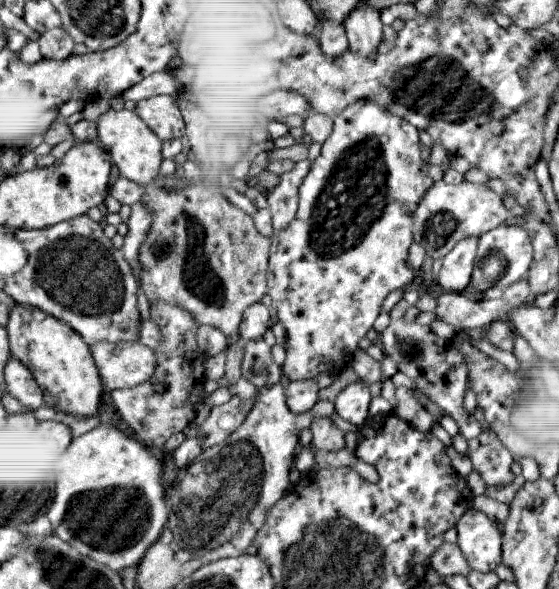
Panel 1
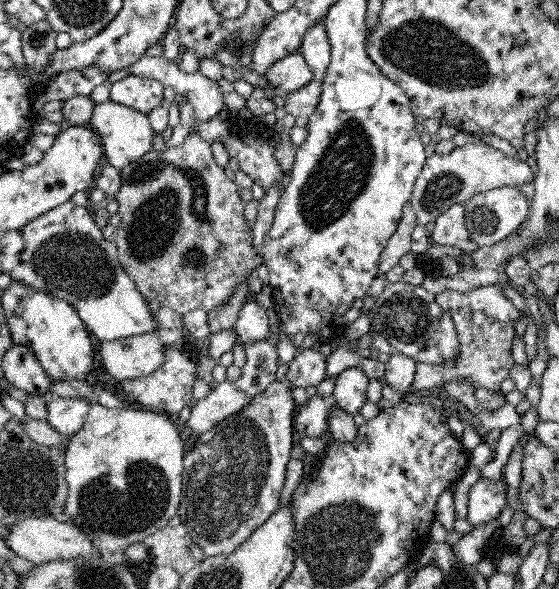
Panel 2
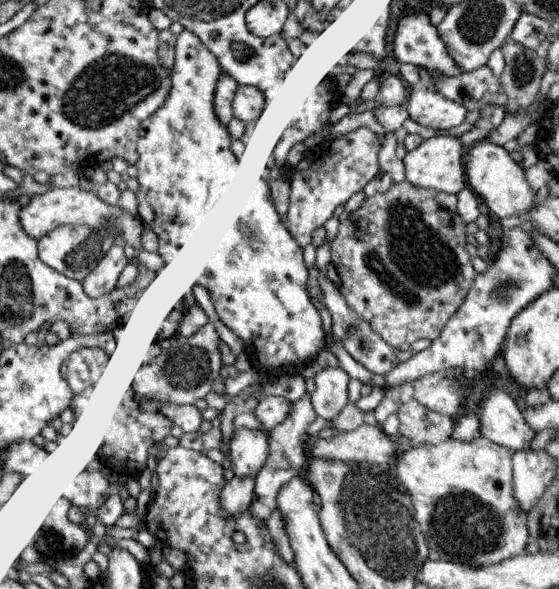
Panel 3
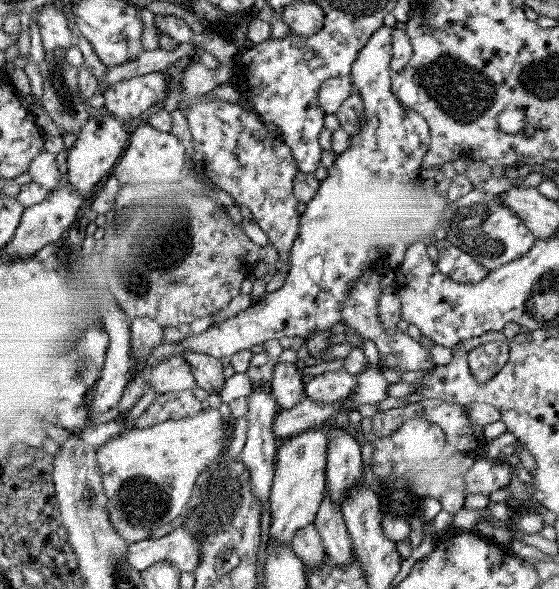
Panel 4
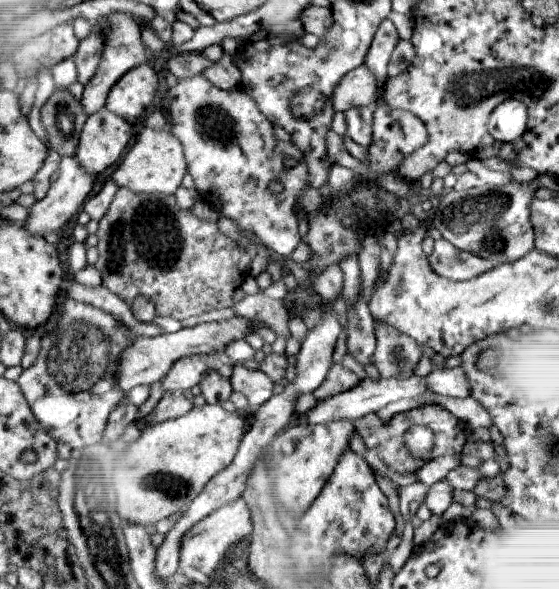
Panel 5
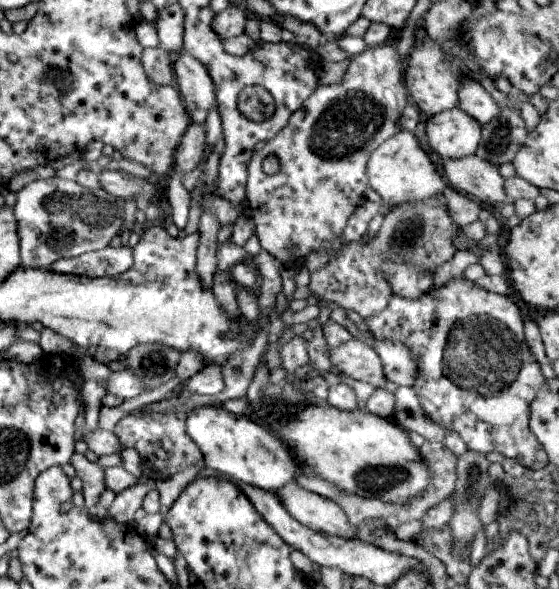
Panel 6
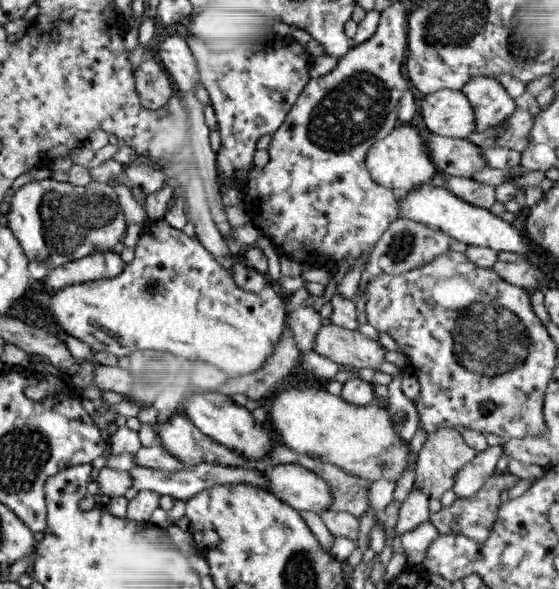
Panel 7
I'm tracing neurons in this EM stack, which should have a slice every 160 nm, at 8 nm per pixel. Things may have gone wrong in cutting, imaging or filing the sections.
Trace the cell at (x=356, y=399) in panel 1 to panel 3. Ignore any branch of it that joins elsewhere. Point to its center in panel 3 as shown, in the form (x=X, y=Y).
(x=246, y=451)

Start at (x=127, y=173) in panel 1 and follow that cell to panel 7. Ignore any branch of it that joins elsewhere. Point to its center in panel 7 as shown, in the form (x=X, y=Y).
(x=398, y=162)

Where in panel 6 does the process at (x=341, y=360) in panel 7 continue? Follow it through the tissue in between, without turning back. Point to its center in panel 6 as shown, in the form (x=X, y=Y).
(x=354, y=359)

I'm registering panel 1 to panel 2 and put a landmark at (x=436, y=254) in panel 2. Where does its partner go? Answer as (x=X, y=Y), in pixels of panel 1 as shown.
(x=442, y=288)

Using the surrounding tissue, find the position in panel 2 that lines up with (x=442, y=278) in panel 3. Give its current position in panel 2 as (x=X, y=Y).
(x=138, y=249)

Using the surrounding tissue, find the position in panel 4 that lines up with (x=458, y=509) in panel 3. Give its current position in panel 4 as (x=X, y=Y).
(x=138, y=490)

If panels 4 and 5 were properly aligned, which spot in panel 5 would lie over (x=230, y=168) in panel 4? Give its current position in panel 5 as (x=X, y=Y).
(x=230, y=168)

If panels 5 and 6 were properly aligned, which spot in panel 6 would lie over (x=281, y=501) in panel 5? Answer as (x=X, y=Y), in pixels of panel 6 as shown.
(x=277, y=501)

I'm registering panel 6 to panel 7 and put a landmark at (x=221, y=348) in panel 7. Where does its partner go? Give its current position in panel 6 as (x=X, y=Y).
(x=213, y=354)

